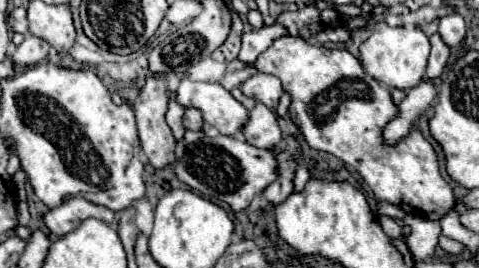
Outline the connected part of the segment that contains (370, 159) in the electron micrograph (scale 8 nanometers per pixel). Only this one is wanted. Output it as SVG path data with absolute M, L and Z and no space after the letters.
M281 36L265 52L259 54L255 68L259 72L277 76L283 84L283 90L291 94L289 114L291 114L291 120L299 126L307 144L315 150L329 152L339 160L343 160L345 164L353 166L371 186L377 200L387 200L399 206L401 210L405 210L407 214L415 214L427 220L441 220L449 210L453 210L455 196L451 192L451 186L443 180L439 172L437 154L433 146L421 136L417 126L397 146L383 144L381 128L395 116L397 106L393 104L389 90L383 88L379 82L375 82L363 70L363 66L353 54L349 54L343 48L321 48L321 46L317 48L299 36Z

